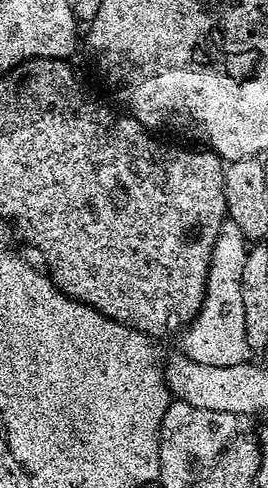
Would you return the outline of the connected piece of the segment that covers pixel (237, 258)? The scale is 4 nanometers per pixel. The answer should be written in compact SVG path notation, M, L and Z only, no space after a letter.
M226 221L219 232L219 240L213 249L213 262L209 265L209 279L201 311L184 327L183 352L199 364L239 364L250 357L247 344L247 327L243 324L243 260L249 250L243 232L231 221Z

